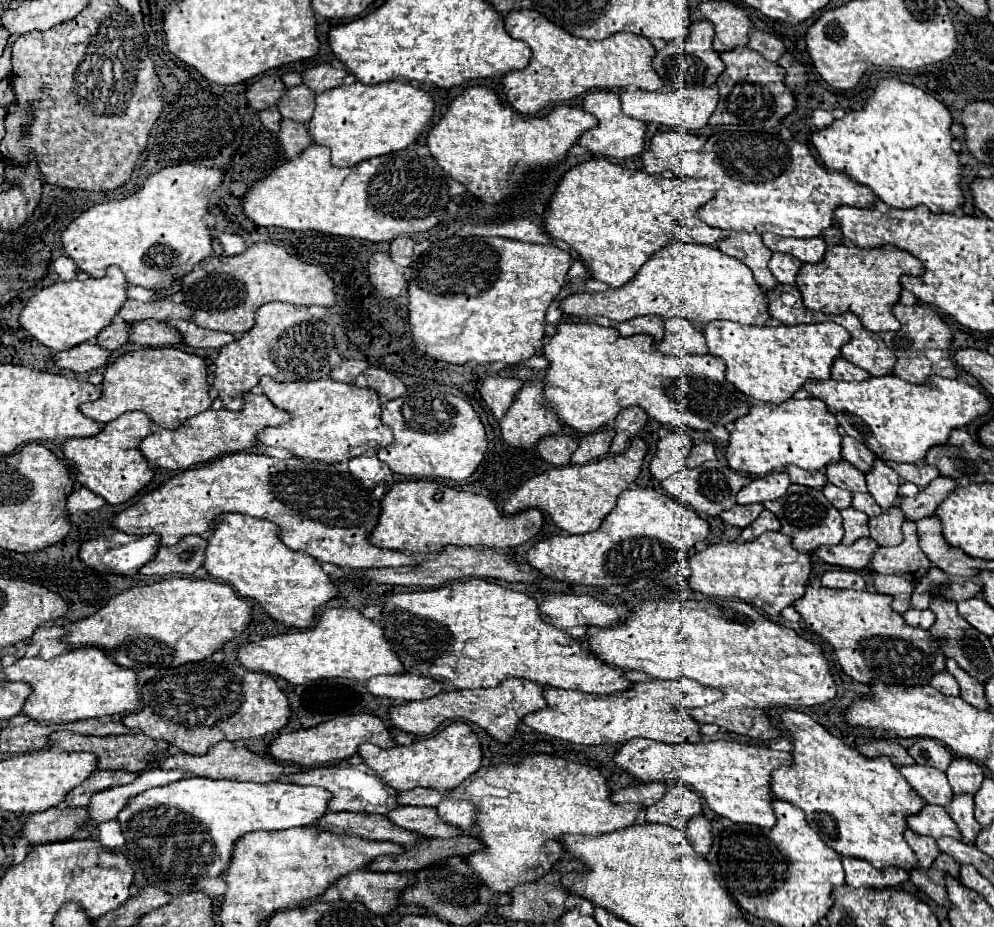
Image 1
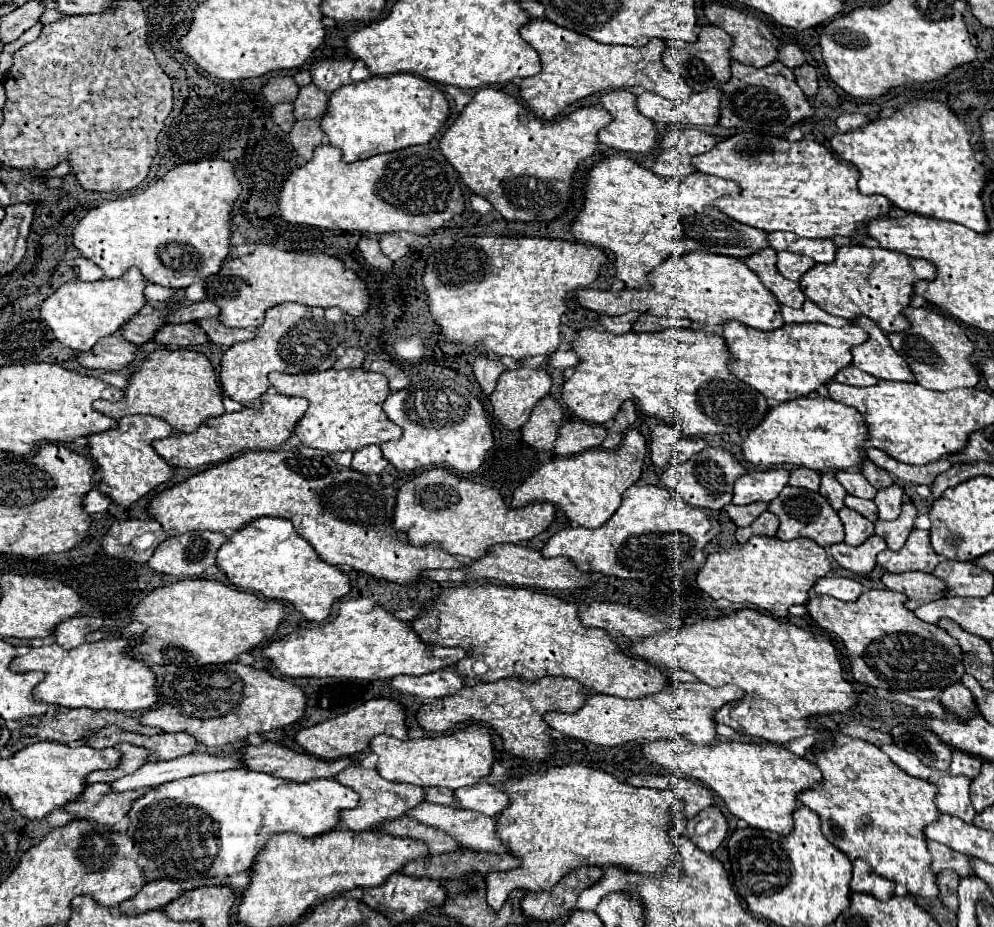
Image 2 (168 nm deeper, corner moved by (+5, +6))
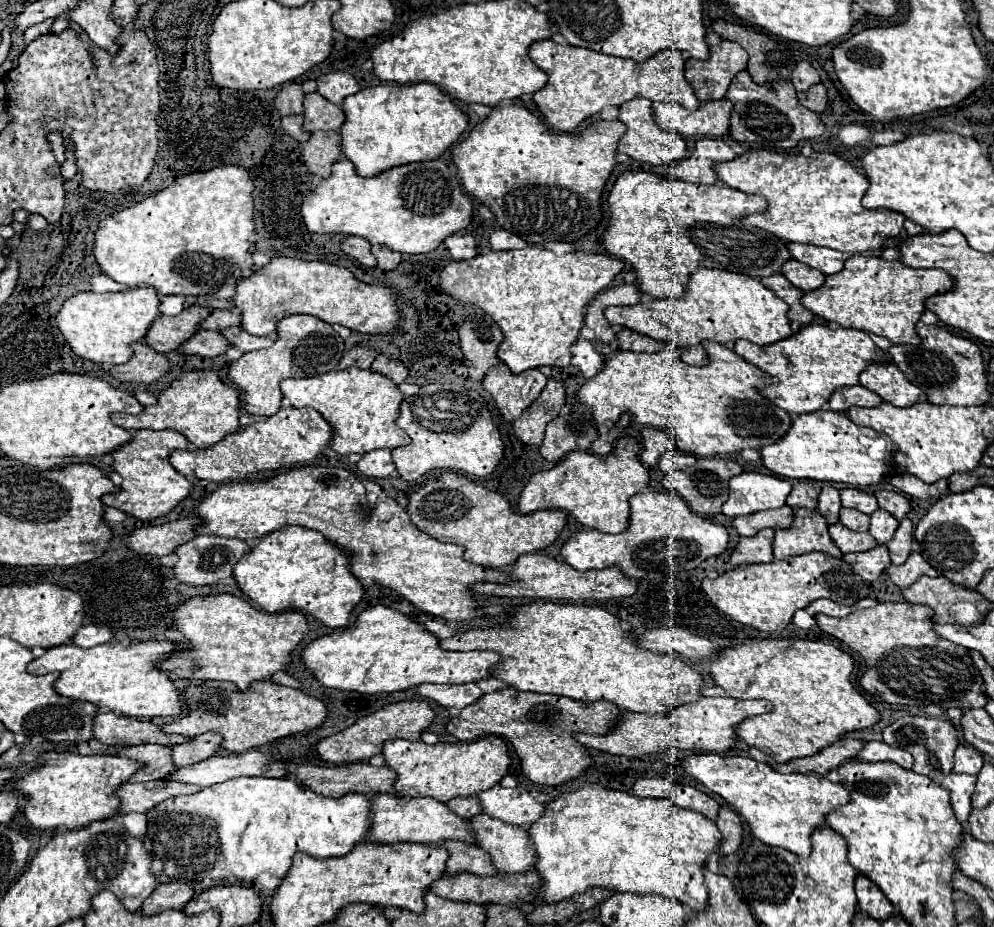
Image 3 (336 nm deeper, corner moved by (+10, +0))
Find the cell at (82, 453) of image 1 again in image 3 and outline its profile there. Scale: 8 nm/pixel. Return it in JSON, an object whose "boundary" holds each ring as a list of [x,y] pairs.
{"boundary":[[[174,430],[134,432],[130,442],[116,448],[116,452],[110,452],[114,460],[112,470],[118,472],[124,480],[120,490],[114,494],[106,494],[102,502],[140,520],[154,520],[158,516],[168,514],[192,490],[192,482],[188,482],[180,472],[176,472],[168,462],[168,454],[176,448],[188,448],[188,440],[180,436],[180,432]]]}

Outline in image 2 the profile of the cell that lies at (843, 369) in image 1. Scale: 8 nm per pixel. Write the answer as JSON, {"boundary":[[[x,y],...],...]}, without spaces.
{"boundary":[[[849,366],[849,368],[843,368],[841,372],[837,372],[835,382],[865,388],[865,386],[873,386],[873,384],[877,384],[879,380],[877,380],[875,376],[869,376],[867,372],[861,372],[861,370],[859,370],[859,368],[855,368],[855,366]]]}

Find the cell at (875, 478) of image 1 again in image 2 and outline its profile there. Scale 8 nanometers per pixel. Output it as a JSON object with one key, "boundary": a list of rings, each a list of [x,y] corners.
{"boundary":[[[895,484],[895,488],[879,490],[873,502],[875,502],[877,508],[879,508],[879,518],[881,518],[881,520],[895,520],[895,518],[901,514],[903,492],[901,492],[901,488]]]}

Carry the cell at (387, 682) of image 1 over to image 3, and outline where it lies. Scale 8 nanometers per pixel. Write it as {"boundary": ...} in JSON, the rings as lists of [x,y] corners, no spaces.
{"boundary":[[[420,684],[418,696],[424,700],[434,700],[444,708],[464,708],[482,696],[482,690],[474,684]]]}

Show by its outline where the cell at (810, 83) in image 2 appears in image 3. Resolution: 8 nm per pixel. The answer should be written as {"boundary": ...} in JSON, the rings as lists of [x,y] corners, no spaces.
{"boundary":[[[814,84],[814,86],[810,86],[808,90],[804,90],[804,92],[798,92],[798,100],[806,106],[806,108],[810,108],[810,110],[814,110],[814,112],[822,112],[824,108],[826,108],[826,88],[822,86],[822,84]]]}

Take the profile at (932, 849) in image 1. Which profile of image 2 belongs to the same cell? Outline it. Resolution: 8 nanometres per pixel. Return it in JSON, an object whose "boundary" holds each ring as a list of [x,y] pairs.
{"boundary":[[[929,842],[929,852],[933,854],[933,872],[953,870],[959,874],[959,878],[975,876],[975,870],[971,868],[971,862],[967,856],[961,856],[961,852],[953,852],[951,848],[945,848],[943,844]]]}

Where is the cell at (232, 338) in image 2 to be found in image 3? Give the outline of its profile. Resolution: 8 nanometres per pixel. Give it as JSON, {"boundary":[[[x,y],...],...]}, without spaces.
{"boundary":[[[230,326],[228,330],[220,330],[220,334],[224,334],[224,338],[234,346],[238,348],[240,352],[250,352],[250,350],[262,350],[262,348],[268,348],[272,346],[272,342],[276,340],[276,336],[252,336],[244,330],[240,330],[238,326]]]}

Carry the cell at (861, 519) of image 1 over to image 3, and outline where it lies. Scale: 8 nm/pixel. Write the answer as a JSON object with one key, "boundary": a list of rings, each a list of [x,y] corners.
{"boundary":[[[840,522],[830,526],[830,536],[834,540],[834,544],[842,550],[842,554],[850,554],[850,552],[866,552],[870,548],[874,548],[878,542],[868,534],[868,532],[854,532],[848,530],[846,526],[842,526]]]}

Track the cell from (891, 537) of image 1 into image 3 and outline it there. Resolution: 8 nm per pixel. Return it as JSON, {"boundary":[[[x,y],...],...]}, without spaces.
{"boundary":[[[904,516],[900,520],[900,526],[898,530],[894,532],[894,538],[892,542],[886,542],[888,550],[890,550],[890,558],[892,558],[892,564],[902,564],[906,562],[908,554],[912,552],[912,522],[908,516]]]}

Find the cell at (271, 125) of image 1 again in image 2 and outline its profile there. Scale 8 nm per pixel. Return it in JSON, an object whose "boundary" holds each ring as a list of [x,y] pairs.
{"boundary":[[[277,104],[273,106],[273,120],[275,124],[279,124],[285,132],[291,132],[293,124],[295,124],[295,116],[293,116],[293,104]]]}

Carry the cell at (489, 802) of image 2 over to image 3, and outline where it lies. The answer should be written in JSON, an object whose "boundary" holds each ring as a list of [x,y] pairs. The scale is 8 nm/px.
{"boundary":[[[500,784],[480,792],[476,798],[484,814],[522,828],[528,828],[544,810],[544,804],[536,802],[526,790],[502,788]]]}

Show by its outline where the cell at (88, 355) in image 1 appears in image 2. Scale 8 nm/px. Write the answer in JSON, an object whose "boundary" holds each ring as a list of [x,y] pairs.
{"boundary":[[[117,332],[113,336],[107,336],[105,340],[101,340],[101,344],[97,344],[97,348],[93,348],[93,352],[79,354],[77,362],[85,368],[117,372],[117,370],[127,368],[135,360],[137,350],[139,350],[137,344],[131,344]]]}

